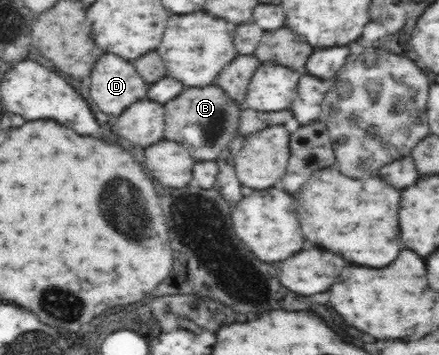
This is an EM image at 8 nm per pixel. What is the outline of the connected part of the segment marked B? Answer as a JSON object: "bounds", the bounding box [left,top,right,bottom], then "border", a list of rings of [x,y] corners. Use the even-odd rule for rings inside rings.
{"bounds":[164,86,240,161],"border":[[[218,86],[186,88],[180,96],[166,102],[164,108],[166,108],[166,138],[174,142],[182,142],[182,140],[188,142],[186,146],[195,161],[216,160],[218,154],[232,142],[232,138],[238,136],[240,108]],[[188,138],[194,138],[194,140],[188,140]]]}

